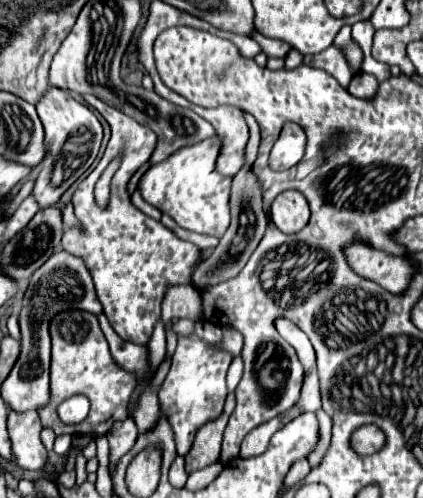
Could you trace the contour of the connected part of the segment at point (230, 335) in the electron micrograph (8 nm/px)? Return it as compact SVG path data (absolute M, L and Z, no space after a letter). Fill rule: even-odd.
M222 328L224 332L224 340L222 340L222 348L230 350L234 356L238 356L242 352L242 344L244 344L244 338L240 332L236 332L236 328Z

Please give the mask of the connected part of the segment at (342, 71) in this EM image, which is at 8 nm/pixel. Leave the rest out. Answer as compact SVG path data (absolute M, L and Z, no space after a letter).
M331 45L326 48L324 52L314 56L304 56L304 64L310 65L314 68L322 68L328 74L332 74L344 88L348 88L348 82L352 78L352 68L344 56L344 52L340 52L340 48Z

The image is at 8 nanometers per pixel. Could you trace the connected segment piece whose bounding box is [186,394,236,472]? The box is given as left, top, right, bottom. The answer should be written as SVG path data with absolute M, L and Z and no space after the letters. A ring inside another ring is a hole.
M228 394L226 398L226 406L220 418L204 424L204 428L200 428L196 432L194 444L190 448L190 452L186 454L186 472L196 472L204 466L210 466L214 462L218 462L220 458L220 444L222 444L222 432L226 428L226 422L234 410L236 398L234 394Z

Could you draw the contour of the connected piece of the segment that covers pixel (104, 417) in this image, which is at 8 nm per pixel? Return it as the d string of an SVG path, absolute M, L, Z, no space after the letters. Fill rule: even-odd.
M64 310L58 312L50 324L52 338L52 368L50 368L50 390L52 402L40 410L42 426L52 428L56 436L60 434L86 434L94 432L98 436L106 434L114 422L126 420L128 400L136 388L132 374L120 370L108 352L108 342L98 326L98 318L84 310ZM82 394L90 400L90 414L80 424L64 424L56 414L56 406L70 396Z

